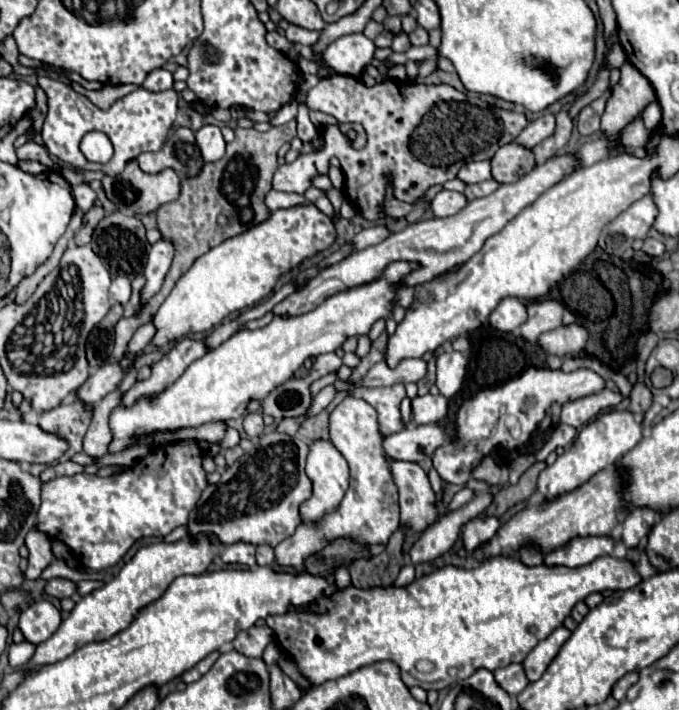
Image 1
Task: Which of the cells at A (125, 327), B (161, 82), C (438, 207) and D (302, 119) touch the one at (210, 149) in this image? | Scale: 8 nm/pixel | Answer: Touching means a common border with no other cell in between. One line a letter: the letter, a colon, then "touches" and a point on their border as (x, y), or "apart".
A: touches (220, 158)
B: apart
C: apart
D: apart

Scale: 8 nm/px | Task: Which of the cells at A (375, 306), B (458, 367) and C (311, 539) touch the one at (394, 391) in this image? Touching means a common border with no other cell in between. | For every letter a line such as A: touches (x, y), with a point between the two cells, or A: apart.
A: apart
B: apart
C: touches (377, 418)

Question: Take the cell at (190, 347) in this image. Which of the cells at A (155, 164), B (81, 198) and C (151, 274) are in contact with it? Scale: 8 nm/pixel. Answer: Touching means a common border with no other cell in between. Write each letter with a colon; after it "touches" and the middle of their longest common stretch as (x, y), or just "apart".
A: apart
B: apart
C: apart

